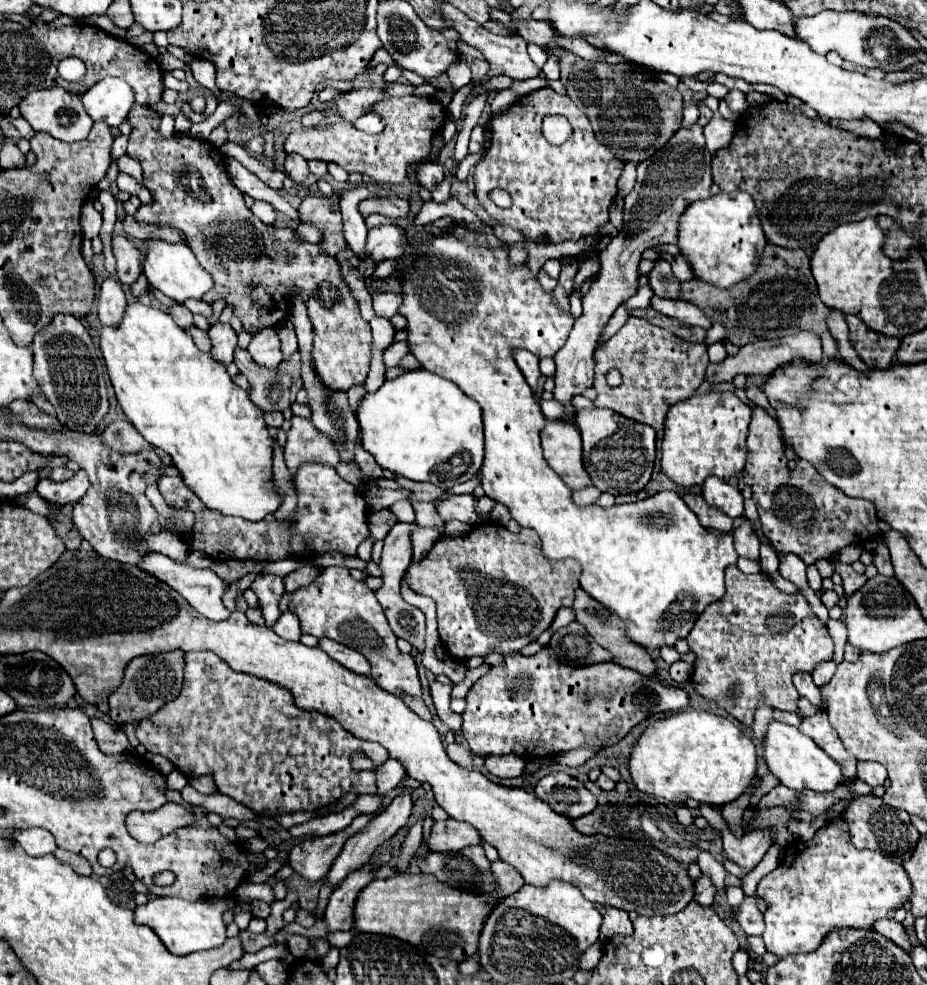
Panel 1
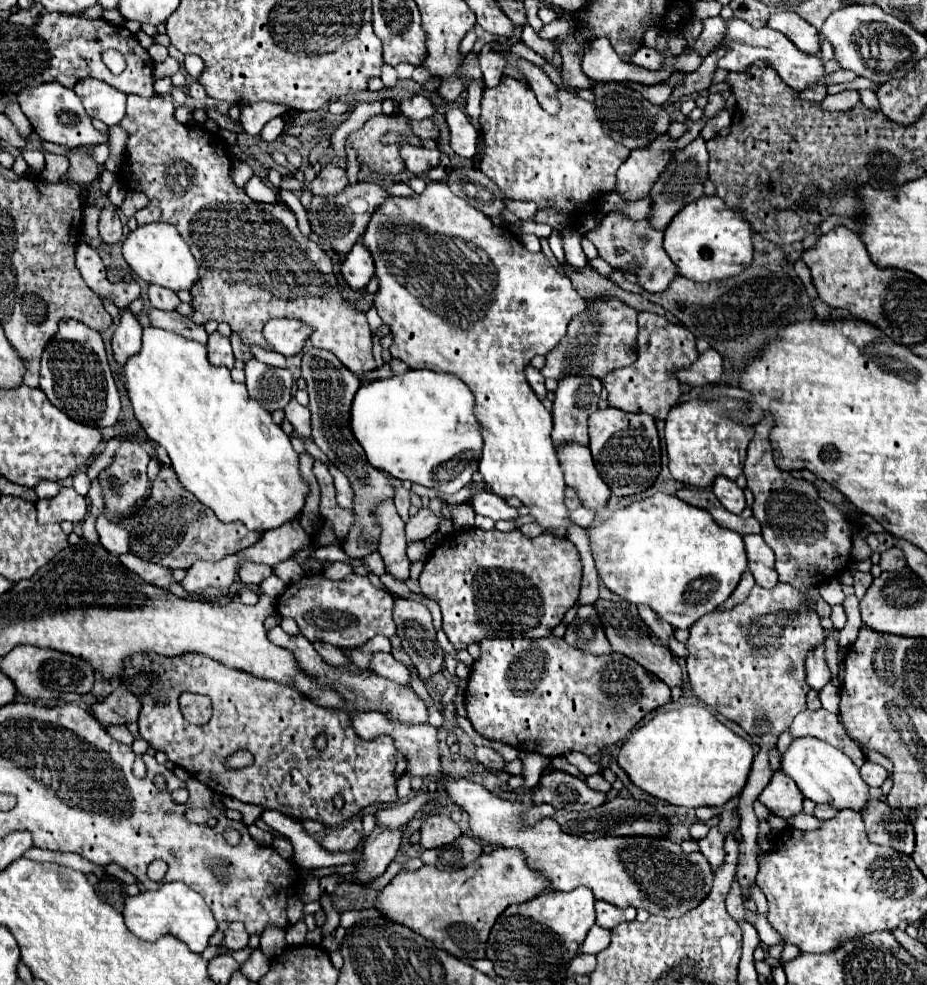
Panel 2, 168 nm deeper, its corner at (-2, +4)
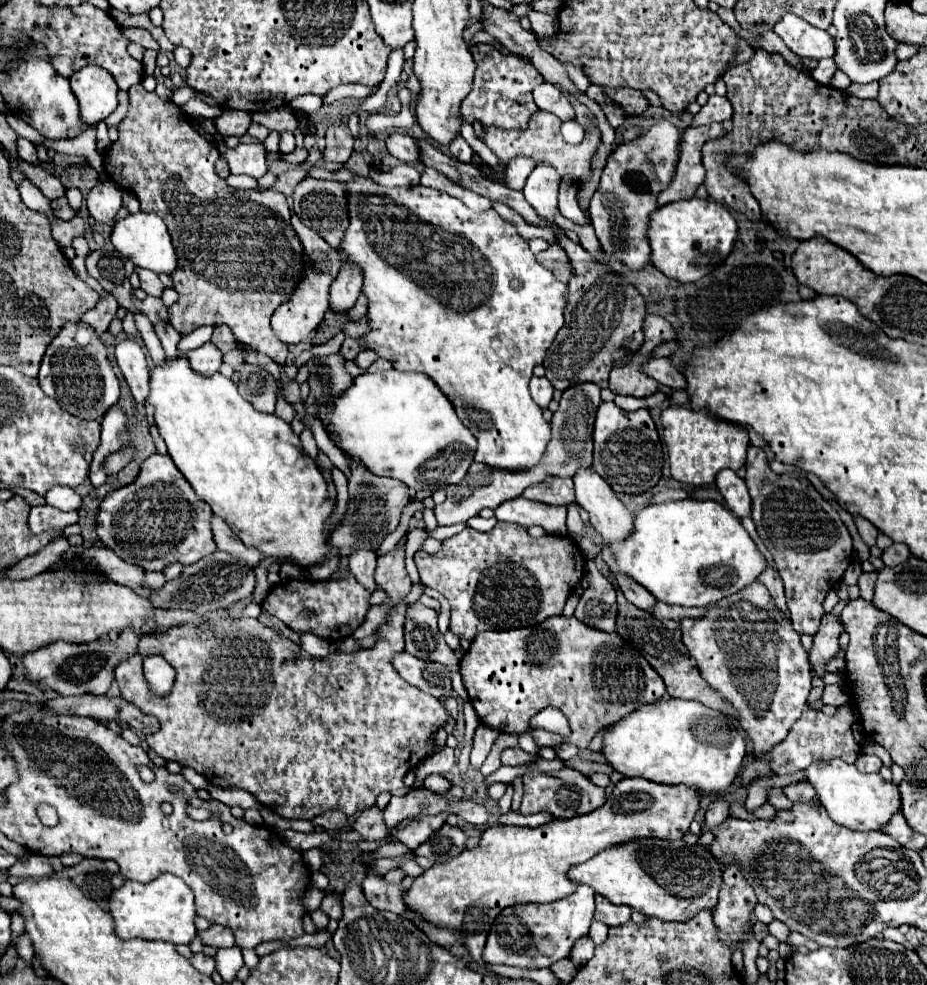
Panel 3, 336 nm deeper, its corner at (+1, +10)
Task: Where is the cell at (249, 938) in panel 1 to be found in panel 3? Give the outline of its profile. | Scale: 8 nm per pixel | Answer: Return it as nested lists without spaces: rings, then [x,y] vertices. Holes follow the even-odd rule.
[[[210,925],[206,931],[198,931],[198,937],[202,939],[202,945],[210,945],[210,947],[232,947],[234,945],[232,931],[222,925]]]

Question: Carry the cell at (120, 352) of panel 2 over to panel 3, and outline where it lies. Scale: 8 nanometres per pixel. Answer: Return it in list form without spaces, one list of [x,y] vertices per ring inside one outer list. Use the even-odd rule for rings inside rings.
[[[134,339],[120,341],[116,345],[116,363],[122,369],[126,383],[130,385],[134,401],[144,403],[150,393],[150,379],[148,379],[150,367],[144,347],[140,347]]]

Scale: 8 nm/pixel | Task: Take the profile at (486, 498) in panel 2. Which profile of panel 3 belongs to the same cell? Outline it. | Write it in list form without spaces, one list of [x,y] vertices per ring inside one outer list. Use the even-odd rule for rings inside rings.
[[[516,497],[512,501],[506,501],[494,511],[494,517],[498,521],[516,523],[522,527],[540,525],[546,529],[548,535],[566,535],[566,507],[562,505],[546,505],[546,503],[534,503],[524,497]]]

